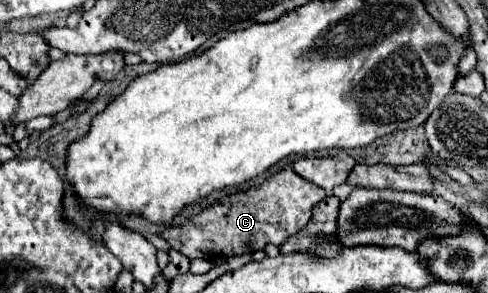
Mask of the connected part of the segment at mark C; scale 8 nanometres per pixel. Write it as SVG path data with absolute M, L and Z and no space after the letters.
M285 165L285 169L267 177L261 185L251 187L247 193L233 193L221 203L203 209L199 215L195 215L191 221L185 221L181 227L171 227L161 235L173 249L187 255L189 259L213 259L215 255L231 257L253 253L257 249L263 249L267 243L279 247L307 225L307 221L311 219L313 205L325 197L327 193L321 187L311 181L305 181L293 171L291 165Z

